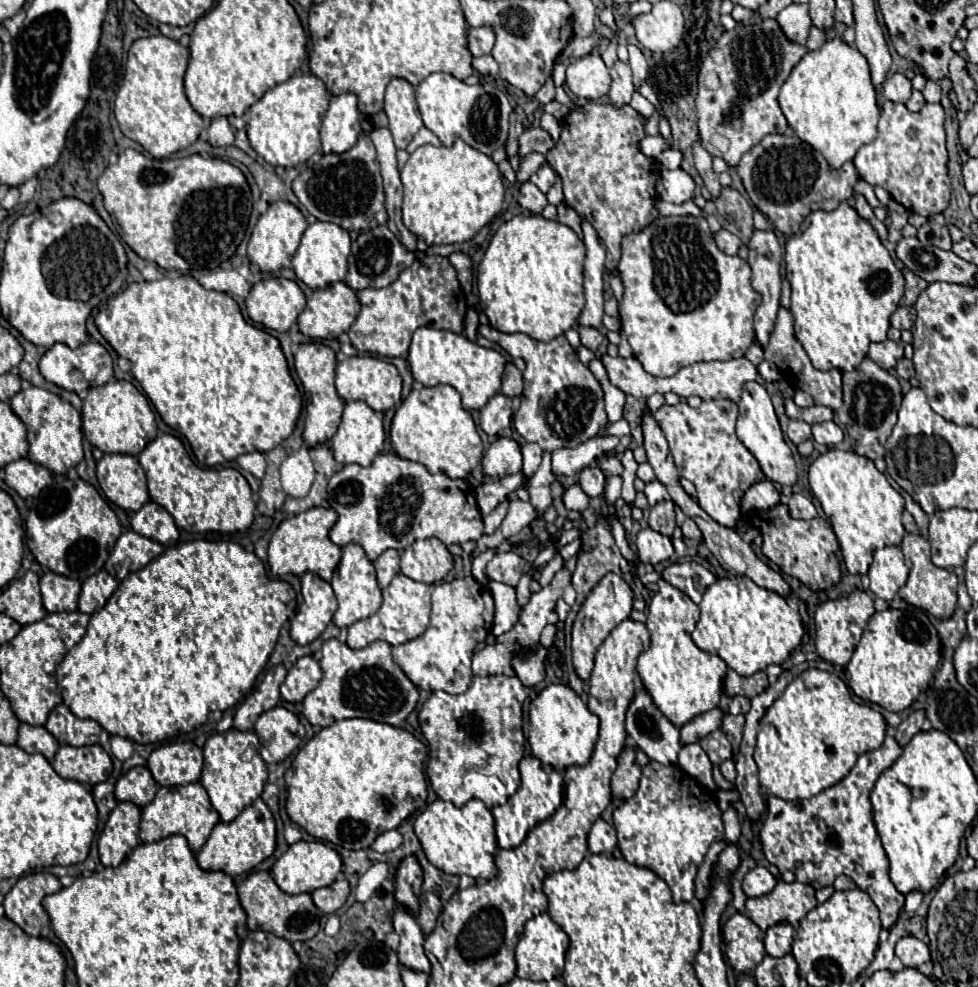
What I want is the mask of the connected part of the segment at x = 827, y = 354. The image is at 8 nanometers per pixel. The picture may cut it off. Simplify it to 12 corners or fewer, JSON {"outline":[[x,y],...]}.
{"outline":[[847,202],[785,244],[795,336],[851,372],[905,278]]}

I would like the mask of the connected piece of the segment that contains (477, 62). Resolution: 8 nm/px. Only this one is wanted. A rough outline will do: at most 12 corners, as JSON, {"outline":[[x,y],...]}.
{"outline":[[493,56],[473,58],[473,68],[483,76],[497,76]]}

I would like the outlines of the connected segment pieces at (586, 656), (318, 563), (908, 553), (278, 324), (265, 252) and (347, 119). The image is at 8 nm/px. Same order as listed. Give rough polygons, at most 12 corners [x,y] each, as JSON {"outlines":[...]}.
{"outlines":[[[607,574],[573,622],[573,666],[589,680],[597,648],[633,610],[633,590]],[[331,508],[283,520],[267,548],[273,576],[325,582],[341,558]],[[905,534],[909,580],[899,596],[939,620],[957,604],[957,576],[931,562],[929,542]],[[267,278],[245,298],[247,316],[287,332],[305,294],[287,278]],[[273,202],[253,228],[247,258],[279,272],[307,228],[291,202]],[[333,96],[323,154],[343,154],[361,132],[357,96]]]}

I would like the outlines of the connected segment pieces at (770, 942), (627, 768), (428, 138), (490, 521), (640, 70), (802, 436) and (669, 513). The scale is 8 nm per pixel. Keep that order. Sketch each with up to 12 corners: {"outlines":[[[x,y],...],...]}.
{"outlines":[[[775,924],[765,932],[765,950],[773,958],[791,952],[793,926]],[[631,746],[619,756],[611,776],[615,800],[627,800],[639,788],[641,768]],[[425,126],[415,134],[407,152],[423,144],[441,146],[439,138]],[[507,500],[501,502],[491,514],[483,516],[485,534],[493,534],[505,514]],[[629,44],[629,66],[633,84],[647,78],[647,62],[637,46]],[[791,420],[787,436],[797,446],[811,440],[811,426]],[[661,500],[649,512],[649,526],[665,536],[675,530],[675,504]]]}

